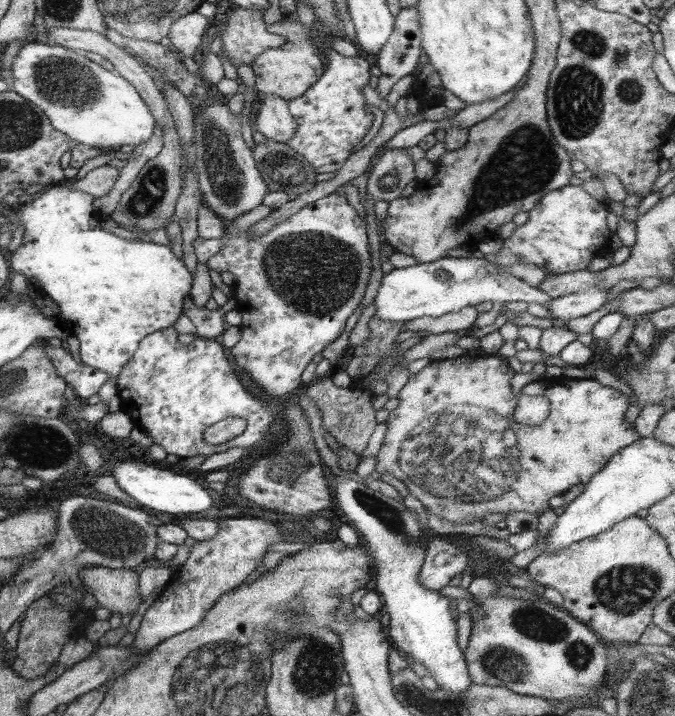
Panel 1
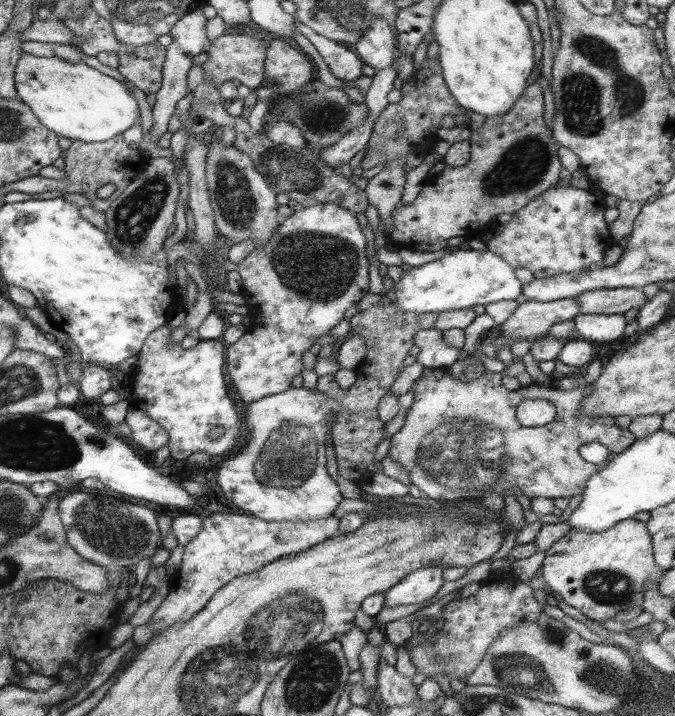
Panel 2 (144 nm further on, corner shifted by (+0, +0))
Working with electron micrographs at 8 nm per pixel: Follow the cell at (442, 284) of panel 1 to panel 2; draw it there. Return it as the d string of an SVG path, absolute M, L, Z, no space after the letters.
M489 250L449 252L439 260L401 272L401 278L395 282L391 304L405 314L441 314L471 310L477 304L487 306L501 300L515 300L523 294L523 284L513 276L513 272L515 270L511 266L495 254L489 254Z

